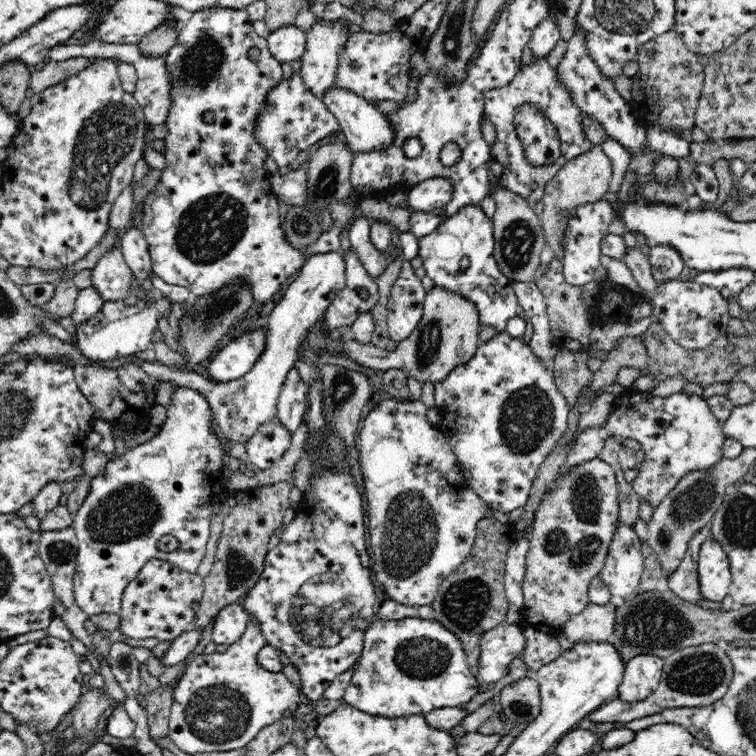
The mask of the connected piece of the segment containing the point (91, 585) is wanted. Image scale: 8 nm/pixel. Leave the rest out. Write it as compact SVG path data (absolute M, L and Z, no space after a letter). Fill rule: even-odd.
M183 387L176 388L173 395L173 402L167 409L167 421L161 426L161 431L155 438L152 438L149 442L140 444L140 446L136 446L134 449L126 449L120 457L108 461L101 473L90 478L91 481L88 494L86 495L86 498L84 498L84 502L82 502L82 506L80 506L79 510L76 512L76 515L73 516L72 525L79 544L76 562L77 568L72 580L72 584L74 585L74 597L76 597L76 603L80 605L80 608L90 616L92 614L98 614L99 612L115 612L118 614L120 610L121 594L126 588L127 582L131 578L134 578L142 566L151 558L164 559L173 565L182 568L182 570L190 571L191 573L197 572L199 564L204 558L206 545L210 538L211 520L214 515L212 508L215 499L220 496L220 484L222 484L223 480L220 468L220 463L223 461L222 447L216 437L216 433L220 432L220 434L222 434L222 431L220 431L220 427L216 425L216 420L213 419L213 414L212 411L210 411L208 401L206 401L206 398L202 397L202 394L197 391ZM162 536L174 536L174 538L180 542L178 550L171 553L161 551L158 547L158 541Z

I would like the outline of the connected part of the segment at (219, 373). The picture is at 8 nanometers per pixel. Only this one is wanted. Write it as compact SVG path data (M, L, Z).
M264 329L246 331L241 337L232 339L220 352L214 353L205 363L204 370L208 370L215 382L238 380L252 370L264 343Z

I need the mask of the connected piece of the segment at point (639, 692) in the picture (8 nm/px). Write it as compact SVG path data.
M641 655L626 662L618 696L626 704L646 700L660 684L663 660Z

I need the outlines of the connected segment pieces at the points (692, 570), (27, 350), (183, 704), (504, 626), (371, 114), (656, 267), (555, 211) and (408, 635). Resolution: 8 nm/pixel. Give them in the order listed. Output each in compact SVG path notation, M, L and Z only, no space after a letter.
M709 524L704 526L696 536L690 538L690 546L688 546L684 558L679 562L677 568L665 575L668 588L677 597L694 604L696 600L701 598L697 575L699 548L702 541L704 541L704 534L708 534L708 532L710 532Z
M40 334L40 336L32 336L24 342L18 342L14 348L10 351L21 352L23 357L30 358L37 352L41 354L41 357L45 357L48 354L62 354L71 359L71 365L86 365L90 366L90 363L86 359L80 357L79 352L71 345L64 343L64 341L58 339L58 337L47 334Z
M250 615L244 634L224 654L200 654L177 676L171 690L168 735L182 752L194 755L246 747L262 728L272 726L280 718L294 717L298 706L305 700L301 691L288 681L286 675L273 674L258 663L259 653L267 645L268 641L262 633L262 627L256 621L256 617Z
M503 622L482 634L478 678L487 687L494 685L508 674L508 664L518 658L524 650L523 628L518 624Z
M334 85L325 90L320 99L336 117L339 122L339 128L344 132L347 143L353 152L379 149L380 147L385 147L393 139L391 138L393 130L391 130L391 126L385 116L382 116L374 107L374 104L354 93L354 91Z
M651 246L646 252L652 278L660 285L676 280L684 272L680 255L669 246Z
M592 144L587 151L571 158L563 165L556 176L546 183L541 198L544 202L544 209L539 216L542 227L544 227L544 233L546 233L548 245L552 248L552 252L556 254L556 257L560 258L563 255L561 238L563 237L567 210L585 202L594 202L609 197L609 184L613 176L612 161L602 150L601 144Z
M378 617L370 623L363 636L363 654L354 668L350 684L344 691L342 702L371 715L405 717L413 714L425 715L437 708L460 707L472 700L480 691L477 677L470 670L462 641L440 624L435 618L384 619Z

